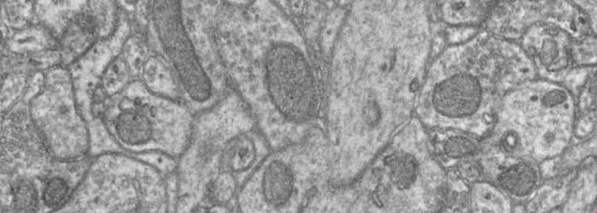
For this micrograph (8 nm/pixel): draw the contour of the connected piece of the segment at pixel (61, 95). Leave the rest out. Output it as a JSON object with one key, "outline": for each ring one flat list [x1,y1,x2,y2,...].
{"outline":[[55,66,45,71,45,86,31,102,31,117,52,155,71,160,87,155,89,134,85,121,78,112,70,71]]}

